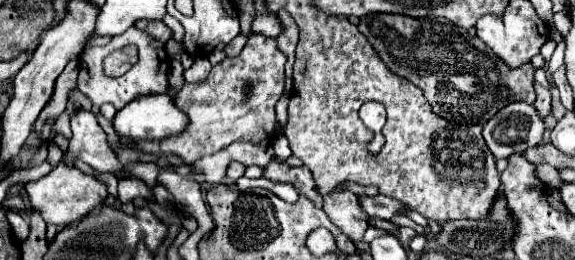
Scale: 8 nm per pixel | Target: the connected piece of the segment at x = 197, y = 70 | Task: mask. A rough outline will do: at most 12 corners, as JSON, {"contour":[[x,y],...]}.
{"contour":[[195,58],[185,80],[201,82],[211,72],[207,58]]}

